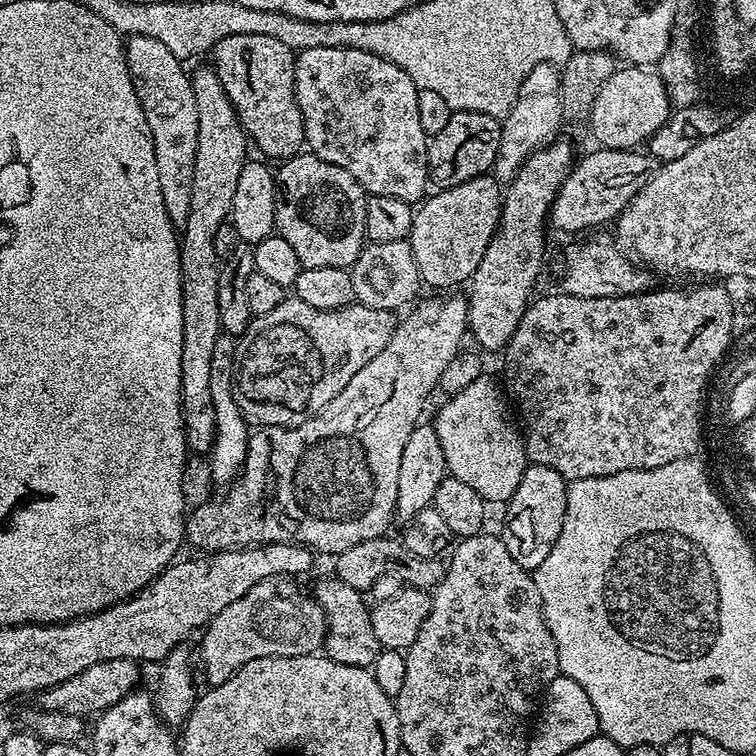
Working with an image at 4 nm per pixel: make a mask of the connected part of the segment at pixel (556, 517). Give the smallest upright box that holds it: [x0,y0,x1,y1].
[502,464,569,570]

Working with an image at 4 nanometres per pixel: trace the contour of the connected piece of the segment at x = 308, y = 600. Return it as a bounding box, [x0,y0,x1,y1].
[198,576,328,686]

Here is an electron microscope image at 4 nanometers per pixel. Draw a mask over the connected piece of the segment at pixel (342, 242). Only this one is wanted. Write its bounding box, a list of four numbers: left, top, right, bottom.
[275,154,368,269]

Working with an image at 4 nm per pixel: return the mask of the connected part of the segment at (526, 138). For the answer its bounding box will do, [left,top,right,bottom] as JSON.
[494,64,565,182]

